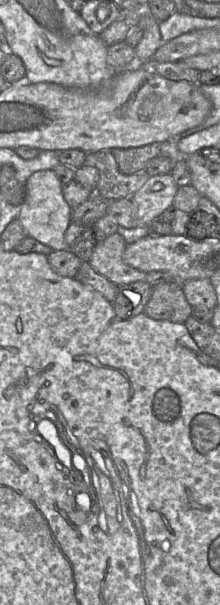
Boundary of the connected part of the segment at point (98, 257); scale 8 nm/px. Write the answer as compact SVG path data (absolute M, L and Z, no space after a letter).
M116 232L95 246L88 261L96 272L118 286L143 281L148 273L124 262L123 253L126 245L124 238Z

